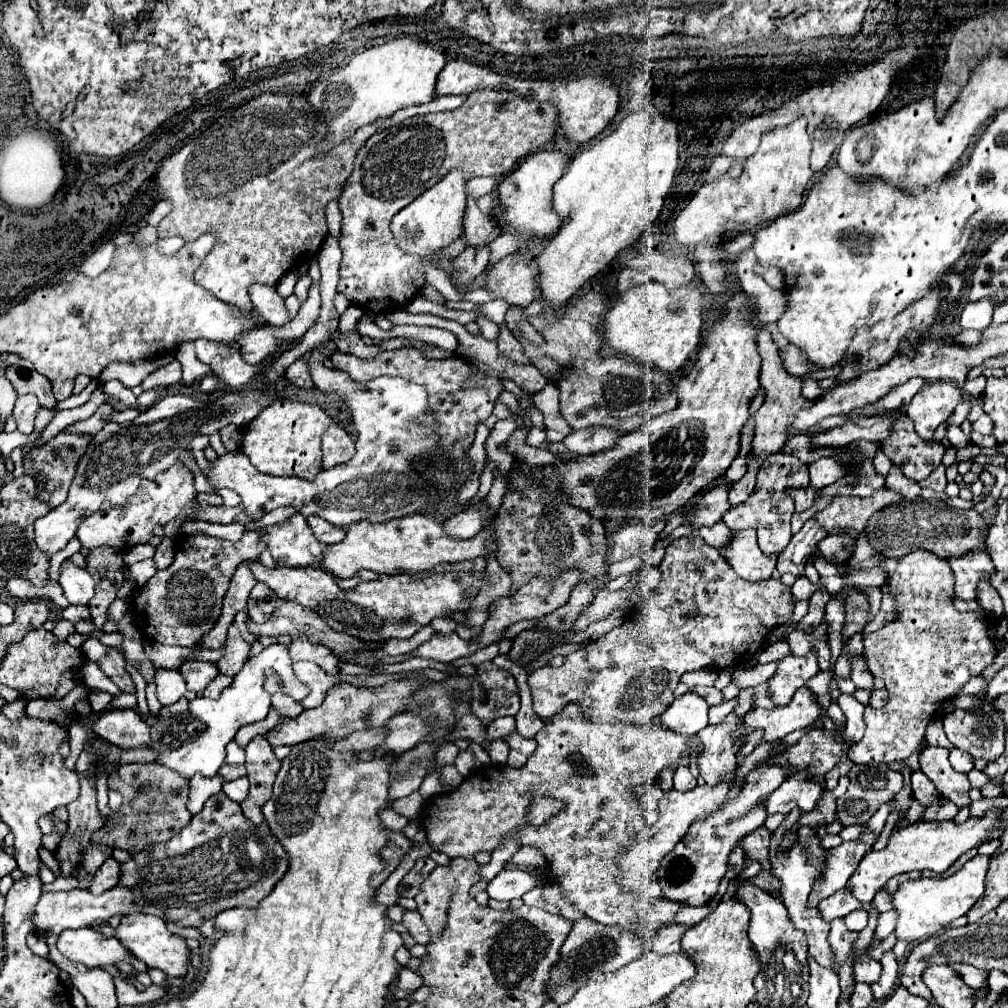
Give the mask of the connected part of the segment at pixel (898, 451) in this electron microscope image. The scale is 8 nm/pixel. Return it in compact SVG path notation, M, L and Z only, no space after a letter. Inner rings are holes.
M895 417L895 427L891 435L881 441L881 451L901 467L905 477L923 481L941 463L945 445L937 441L923 441L913 429L909 417Z

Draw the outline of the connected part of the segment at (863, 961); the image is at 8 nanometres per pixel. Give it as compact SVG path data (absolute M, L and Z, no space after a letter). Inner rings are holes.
M861 957L853 969L855 969L855 981L863 981L863 983L875 983L881 975L879 961L871 957Z

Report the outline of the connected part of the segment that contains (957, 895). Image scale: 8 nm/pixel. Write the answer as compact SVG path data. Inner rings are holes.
M975 855L951 877L931 877L931 879L921 877L917 881L901 883L895 895L891 897L893 909L897 911L895 937L899 941L919 943L947 929L951 921L965 915L975 905L975 901L983 895L983 879L985 879L987 867L989 867L989 857Z

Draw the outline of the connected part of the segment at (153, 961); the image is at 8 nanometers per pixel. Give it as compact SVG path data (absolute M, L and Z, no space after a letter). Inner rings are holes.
M131 914L122 919L121 927L117 927L117 939L125 949L129 949L137 959L145 961L149 967L161 969L169 977L185 977L187 975L187 965L189 965L189 955L191 949L187 947L187 941L179 935L173 935L167 929L167 923L155 915Z

